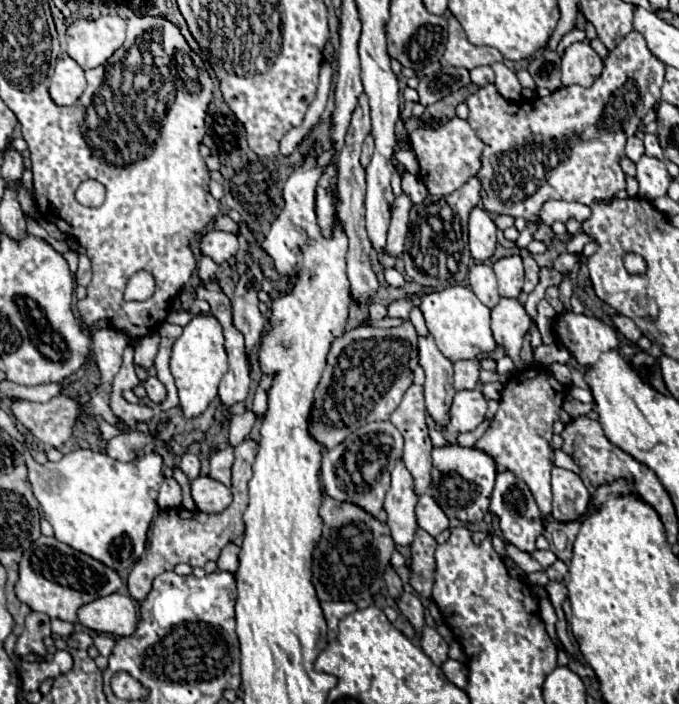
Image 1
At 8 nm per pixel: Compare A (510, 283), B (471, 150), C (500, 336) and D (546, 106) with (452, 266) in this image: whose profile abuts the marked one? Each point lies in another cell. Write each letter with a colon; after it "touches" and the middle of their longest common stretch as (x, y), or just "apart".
A: apart
B: touches (452, 191)
C: apart
D: touches (480, 189)

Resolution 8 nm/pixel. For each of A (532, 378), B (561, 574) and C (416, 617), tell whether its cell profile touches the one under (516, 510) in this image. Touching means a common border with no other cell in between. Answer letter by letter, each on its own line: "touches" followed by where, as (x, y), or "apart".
A: touches (529, 491)
B: apart
C: apart

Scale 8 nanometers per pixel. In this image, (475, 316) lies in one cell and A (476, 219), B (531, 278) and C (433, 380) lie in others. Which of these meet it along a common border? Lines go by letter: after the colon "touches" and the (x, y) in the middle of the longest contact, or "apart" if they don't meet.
A: apart
B: apart
C: touches (439, 348)

